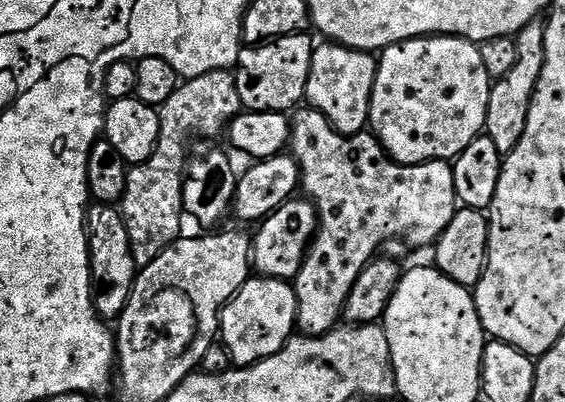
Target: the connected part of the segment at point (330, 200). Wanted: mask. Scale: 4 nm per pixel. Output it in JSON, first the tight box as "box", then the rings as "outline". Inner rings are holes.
{"box":[291,109,459,337],"outline":[[[312,109],[304,110],[298,110],[291,119],[291,154],[301,170],[300,190],[316,207],[318,224],[313,243],[292,284],[297,298],[297,327],[305,330],[302,332],[306,336],[320,337],[329,334],[342,322],[345,302],[351,289],[355,289],[355,281],[359,281],[359,273],[378,258],[380,251],[377,250],[384,243],[406,239],[413,247],[432,248],[443,229],[451,225],[451,217],[455,217],[459,204],[452,162],[436,159],[408,167],[394,161],[376,135],[341,135],[331,126],[326,115]]]}

